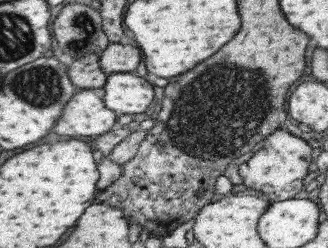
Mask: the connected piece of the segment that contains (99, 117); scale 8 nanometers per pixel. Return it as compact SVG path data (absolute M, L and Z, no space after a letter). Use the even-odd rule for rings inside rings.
M84 90L76 93L66 103L63 115L52 132L62 136L102 136L118 127L119 113L108 108L103 101L103 91Z

